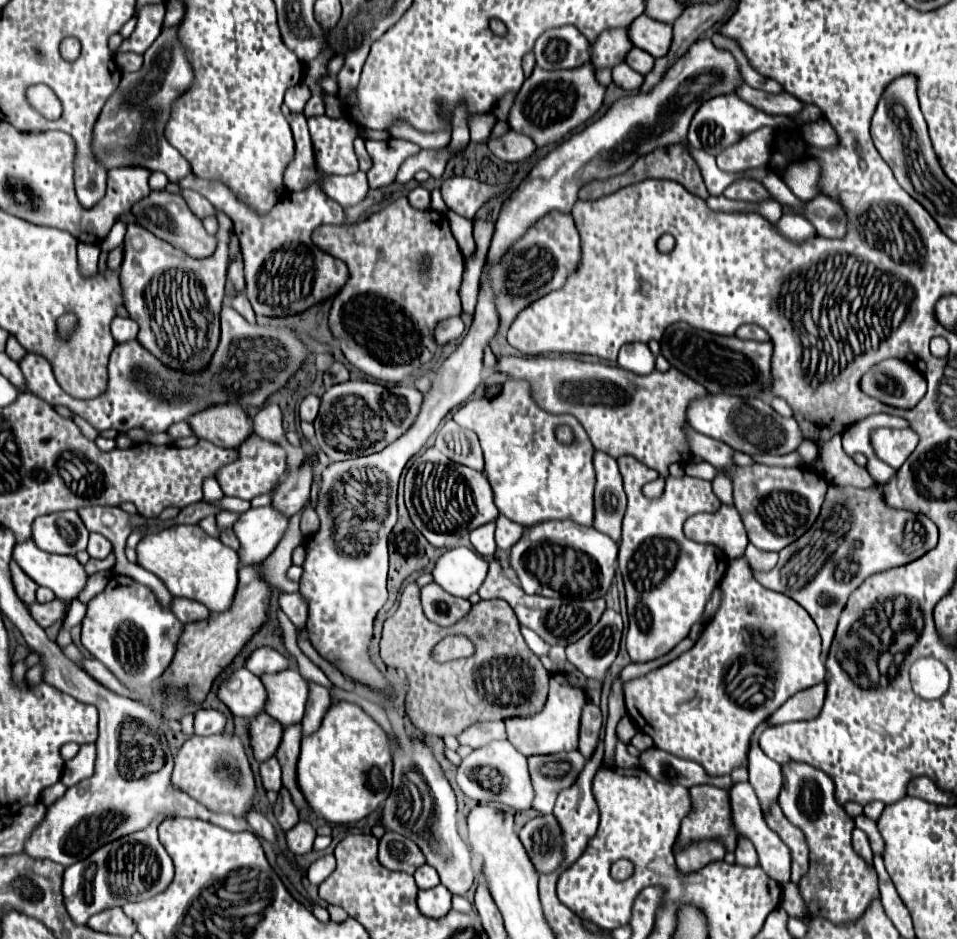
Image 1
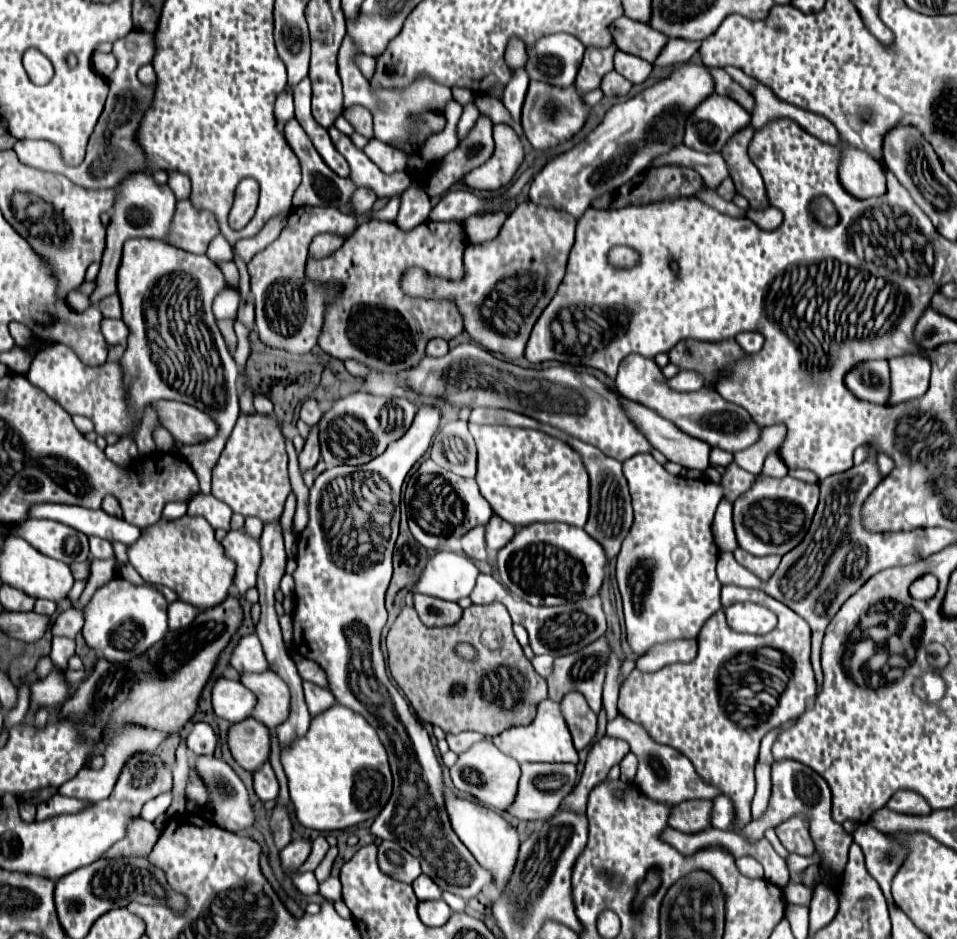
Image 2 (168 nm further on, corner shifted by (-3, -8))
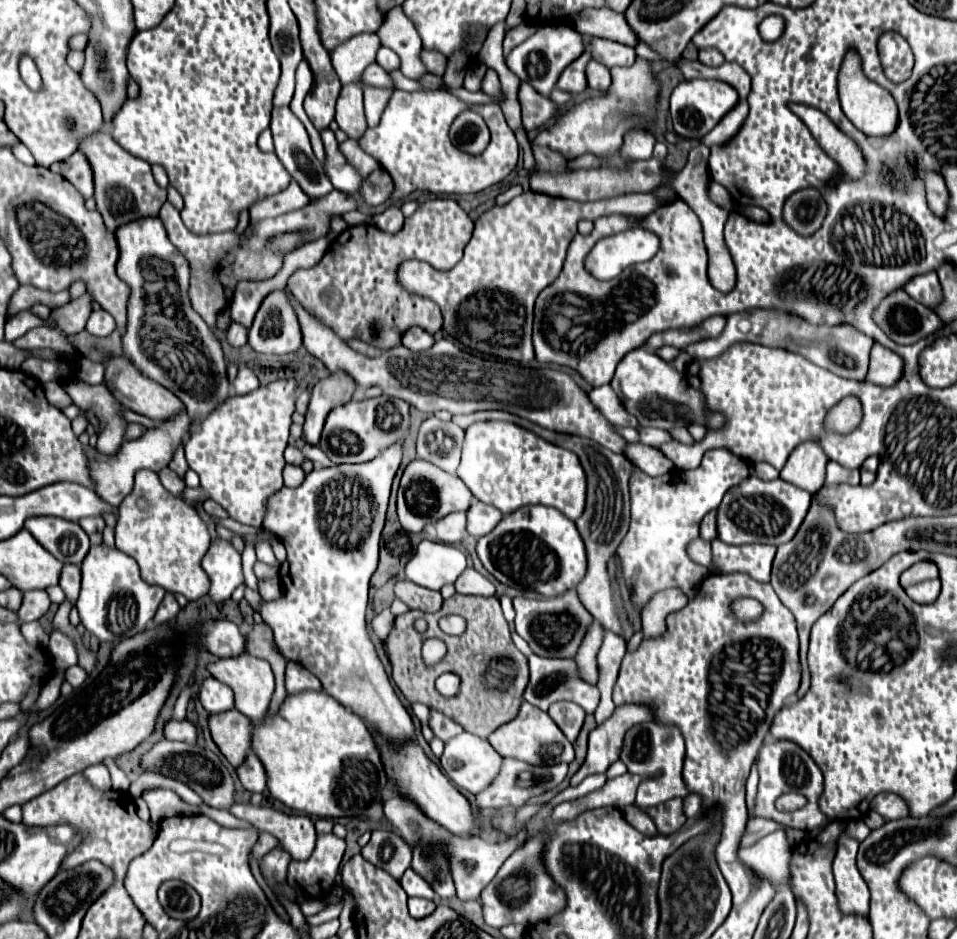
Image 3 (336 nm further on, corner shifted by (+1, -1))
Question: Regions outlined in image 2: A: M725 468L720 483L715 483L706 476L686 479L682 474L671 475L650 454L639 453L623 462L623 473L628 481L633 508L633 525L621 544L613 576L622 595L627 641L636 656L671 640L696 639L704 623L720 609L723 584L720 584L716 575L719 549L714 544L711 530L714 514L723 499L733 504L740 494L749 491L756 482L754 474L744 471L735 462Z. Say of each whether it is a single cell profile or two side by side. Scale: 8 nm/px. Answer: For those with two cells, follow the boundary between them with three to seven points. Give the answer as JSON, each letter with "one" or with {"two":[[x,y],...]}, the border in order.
{"A":"one"}

